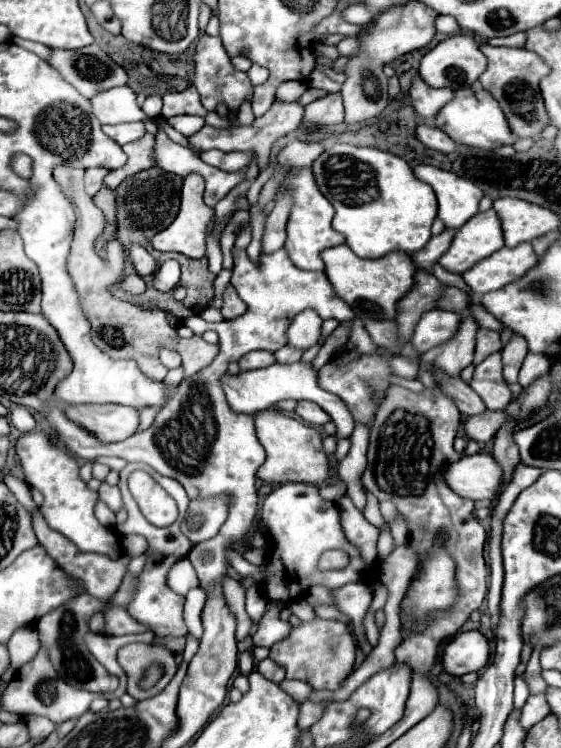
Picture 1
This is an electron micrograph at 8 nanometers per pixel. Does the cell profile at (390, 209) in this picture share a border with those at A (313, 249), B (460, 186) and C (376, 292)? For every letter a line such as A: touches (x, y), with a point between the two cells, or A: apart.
A: touches (330, 203)
B: touches (430, 187)
C: touches (374, 257)

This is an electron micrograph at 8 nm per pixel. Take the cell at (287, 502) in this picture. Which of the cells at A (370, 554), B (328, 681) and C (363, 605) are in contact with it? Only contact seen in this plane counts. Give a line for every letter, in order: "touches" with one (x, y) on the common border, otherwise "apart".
A: touches (349, 541)
B: touches (282, 638)
C: touches (346, 583)

